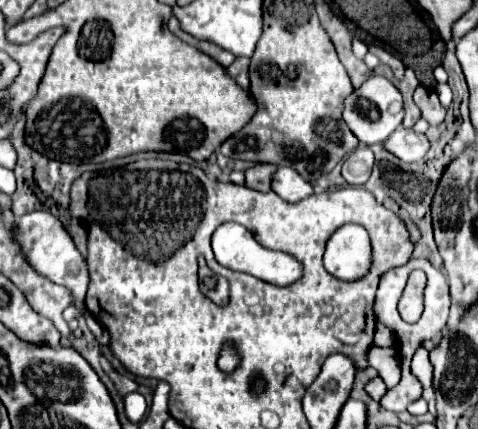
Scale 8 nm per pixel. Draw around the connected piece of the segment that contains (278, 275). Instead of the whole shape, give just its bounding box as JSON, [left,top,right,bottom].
[212,222,302,286]

